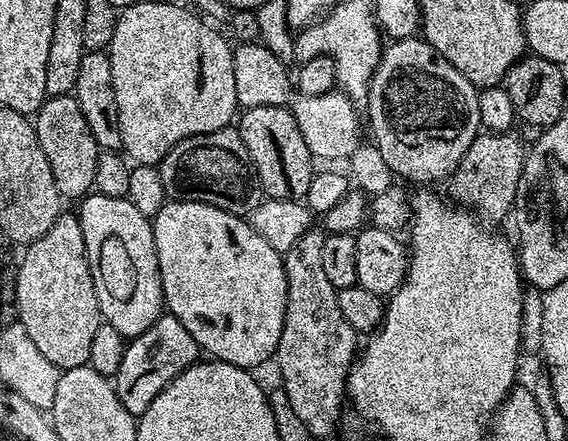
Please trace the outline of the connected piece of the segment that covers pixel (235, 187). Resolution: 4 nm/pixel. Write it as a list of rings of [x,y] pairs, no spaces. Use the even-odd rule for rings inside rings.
[[[233,126],[220,128],[211,134],[192,136],[179,142],[162,158],[159,167],[163,178],[163,190],[169,200],[203,202],[207,206],[219,206],[219,210],[227,210],[231,214],[245,218],[263,199],[261,183],[257,180],[257,172],[247,154],[247,146],[243,146],[243,138]]]

